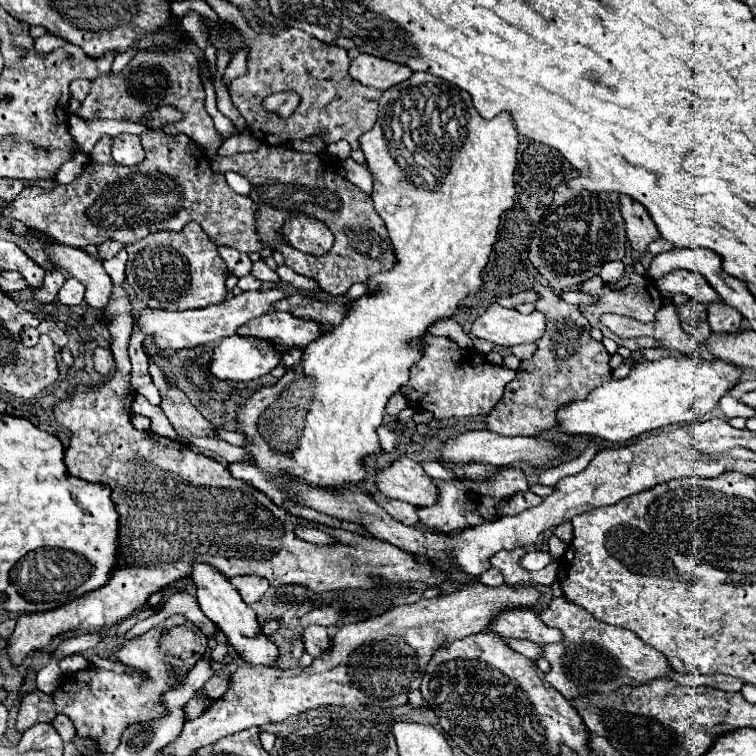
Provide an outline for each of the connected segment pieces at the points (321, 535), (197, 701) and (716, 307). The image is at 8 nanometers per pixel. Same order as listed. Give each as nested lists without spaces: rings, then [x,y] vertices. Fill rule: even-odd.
[[[296,524],[296,534],[312,544],[332,544],[334,538],[330,534],[326,534],[320,528],[310,528],[310,524]]]
[[[194,696],[184,708],[185,719],[194,720],[194,718],[200,716],[202,712],[206,712],[212,704],[214,704],[214,700],[206,700],[206,698],[196,698],[196,696]]]
[[[714,302],[708,306],[708,322],[714,332],[736,332],[742,326],[742,314],[724,302]]]

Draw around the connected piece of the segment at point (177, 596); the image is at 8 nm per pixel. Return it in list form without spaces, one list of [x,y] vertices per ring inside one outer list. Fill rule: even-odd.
[[[174,592],[174,594],[168,596],[168,600],[164,602],[164,606],[162,606],[156,614],[152,614],[150,618],[140,620],[136,626],[132,626],[132,628],[128,630],[128,638],[134,638],[134,636],[138,636],[138,634],[148,632],[150,628],[160,626],[166,618],[170,618],[170,616],[174,616],[174,614],[186,616],[186,618],[188,618],[196,628],[200,628],[206,636],[212,636],[212,632],[216,630],[216,626],[204,616],[204,612],[202,612],[200,606],[198,606],[198,600],[196,600],[192,594],[188,594],[188,592]]]

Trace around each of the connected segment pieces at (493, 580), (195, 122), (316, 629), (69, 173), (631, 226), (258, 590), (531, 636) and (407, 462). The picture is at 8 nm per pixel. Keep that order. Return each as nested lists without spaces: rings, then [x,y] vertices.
[[[490,568],[490,570],[486,570],[484,574],[480,574],[478,580],[482,580],[482,582],[488,584],[488,586],[500,586],[500,584],[504,584],[504,580],[502,580],[502,576],[500,576],[500,570],[496,570],[496,568]]]
[[[182,48],[178,52],[170,52],[170,54],[148,54],[148,52],[140,52],[138,56],[134,56],[128,66],[120,72],[120,74],[102,74],[92,82],[92,90],[86,96],[86,100],[82,102],[82,106],[74,112],[74,116],[82,118],[82,120],[106,120],[106,118],[118,118],[118,120],[140,120],[140,116],[146,116],[148,112],[152,112],[152,108],[160,108],[160,106],[176,106],[184,112],[186,120],[184,122],[176,122],[176,124],[168,124],[164,128],[170,128],[174,134],[176,132],[184,132],[188,134],[198,148],[206,154],[206,156],[214,156],[218,154],[218,148],[222,144],[222,136],[218,134],[218,130],[214,128],[212,118],[208,116],[208,112],[204,110],[204,86],[202,80],[198,78],[198,58],[188,50]]]
[[[310,624],[310,626],[304,626],[302,630],[302,642],[304,642],[304,650],[312,656],[318,656],[320,652],[324,652],[324,648],[328,648],[328,632],[326,628],[318,626],[318,624]]]
[[[76,154],[74,156],[74,160],[70,160],[66,166],[62,166],[60,168],[60,172],[56,174],[56,180],[60,182],[60,184],[64,184],[64,182],[72,182],[80,172],[82,172],[82,168],[84,168],[84,164],[88,162],[88,158],[84,156],[84,154]]]
[[[620,196],[620,212],[626,222],[626,236],[632,248],[646,252],[648,244],[660,236],[652,220],[648,220],[648,212],[644,212],[644,208],[636,204],[636,200],[628,200],[628,196]]]
[[[232,576],[230,582],[232,582],[234,588],[240,592],[242,600],[244,600],[246,604],[258,602],[258,600],[264,596],[264,592],[268,590],[268,586],[270,586],[268,580],[264,580],[264,578],[260,578],[260,576]]]
[[[510,608],[506,612],[500,612],[496,620],[492,620],[490,628],[500,636],[526,638],[536,644],[552,644],[556,640],[562,640],[562,632],[548,628],[544,622],[540,622],[536,612],[526,608]]]
[[[400,458],[388,468],[380,470],[376,484],[388,498],[404,500],[418,508],[432,506],[438,500],[438,488],[434,480],[422,470],[422,466],[410,458]]]

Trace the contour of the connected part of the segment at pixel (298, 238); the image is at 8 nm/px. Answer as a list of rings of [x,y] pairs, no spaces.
[[[294,216],[288,220],[288,228],[284,230],[288,242],[306,254],[324,254],[332,248],[334,236],[324,224],[312,220],[308,216]]]

